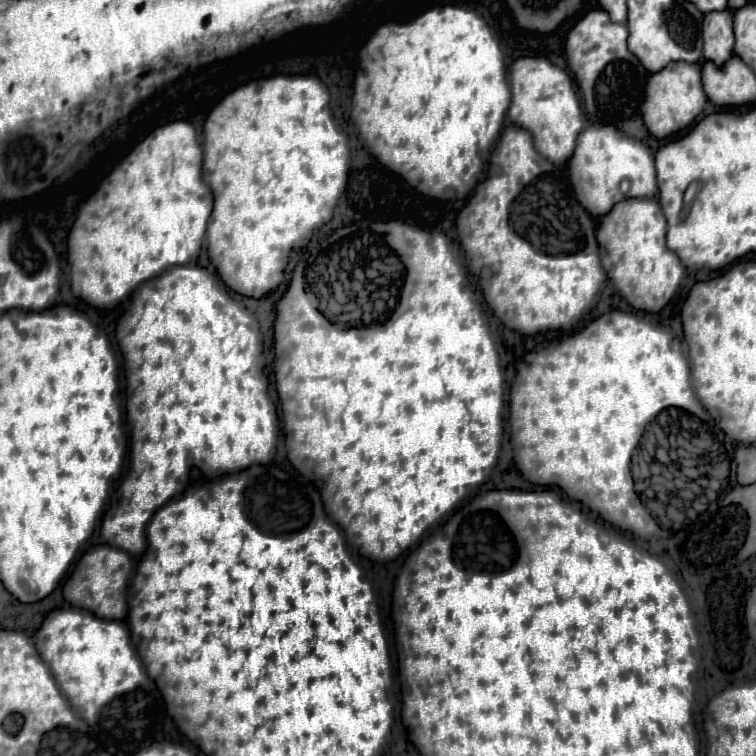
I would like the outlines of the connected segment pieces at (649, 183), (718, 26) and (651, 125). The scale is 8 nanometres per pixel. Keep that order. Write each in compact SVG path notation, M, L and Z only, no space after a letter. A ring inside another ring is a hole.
M593 123L580 135L572 157L568 159L570 183L582 207L586 207L594 217L606 215L610 207L624 197L654 197L658 191L654 179L654 155L650 149L634 139L618 131L614 125ZM630 181L628 193L622 193L620 183Z
M710 11L704 15L702 23L704 39L704 59L710 59L718 65L730 59L734 49L734 31L732 31L732 11Z
M674 61L674 63L668 63L658 73L652 73L648 77L646 97L640 105L640 113L642 113L644 125L648 127L648 131L654 137L664 139L664 137L688 127L702 113L702 109L706 105L706 95L704 95L702 81L700 81L700 69L702 69L702 63Z

